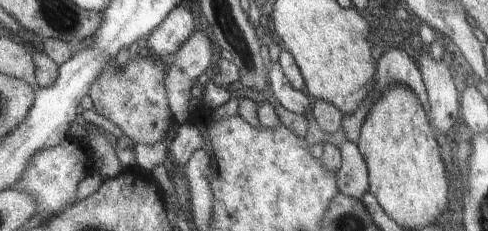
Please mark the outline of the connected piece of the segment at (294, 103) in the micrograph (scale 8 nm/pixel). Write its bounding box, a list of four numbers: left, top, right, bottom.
[268,62,312,116]

